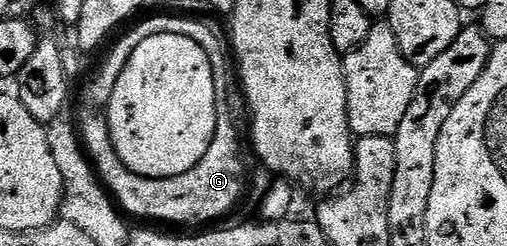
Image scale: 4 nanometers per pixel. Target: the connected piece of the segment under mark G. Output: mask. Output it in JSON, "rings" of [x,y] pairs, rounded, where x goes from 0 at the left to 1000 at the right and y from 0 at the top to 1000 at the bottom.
{"rings":[[[448,459],[434,463],[428,508],[424,512],[424,553],[420,573],[412,589],[412,606],[404,622],[404,638],[396,638],[396,654],[389,654],[389,671],[381,671],[381,687],[373,687],[373,703],[357,703],[349,720],[325,720],[323,728],[296,728],[294,720],[278,720],[270,703],[256,695],[249,671],[237,646],[176,646],[179,675],[185,683],[187,707],[193,715],[193,740],[203,752],[205,764],[215,780],[217,805],[225,813],[229,829],[245,862],[252,858],[258,874],[268,874],[274,890],[300,890],[300,911],[321,915],[314,907],[408,907],[400,915],[416,915],[422,890],[438,882],[446,858],[456,858],[464,841],[464,821],[479,793],[479,630],[471,618],[471,533],[456,504],[456,484],[448,472]]]}

